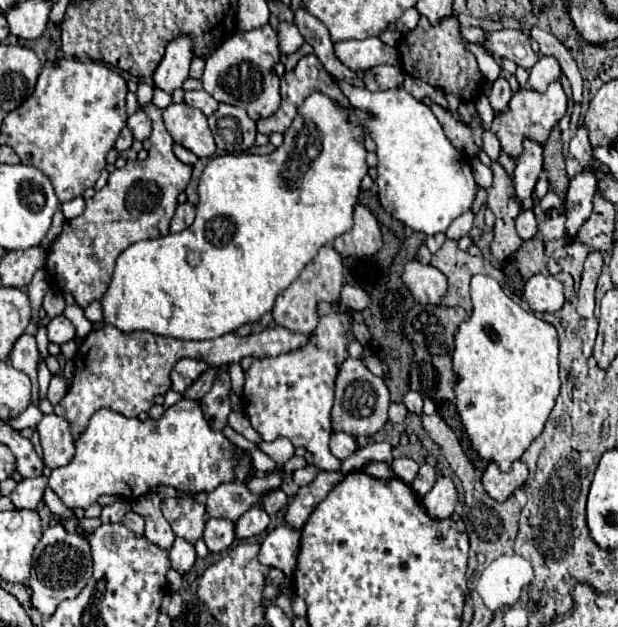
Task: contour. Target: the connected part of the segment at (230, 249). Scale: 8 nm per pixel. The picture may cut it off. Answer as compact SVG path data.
M312 93L304 105L300 107L298 117L292 121L290 129L284 135L284 145L278 147L270 155L257 155L252 153L242 154L223 154L220 157L214 157L200 179L198 185L198 195L200 203L196 205L196 219L190 227L186 227L180 233L170 233L166 237L158 239L148 239L148 241L138 241L132 243L128 249L120 253L114 265L114 273L110 279L110 285L106 293L100 299L102 305L102 317L104 323L116 327L122 333L132 333L132 331L150 331L154 335L166 335L166 337L176 337L176 339L192 339L192 341L202 341L202 339L216 339L220 335L232 333L238 327L246 323L256 323L264 313L268 313L274 307L274 301L280 291L284 291L290 283L294 283L300 275L300 271L314 259L316 251L322 245L332 245L334 239L342 233L346 233L352 227L352 209L358 201L360 193L360 181L368 173L366 165L366 149L362 147L362 129L352 125L348 121L350 109L338 107L332 99L328 99L322 93Z

